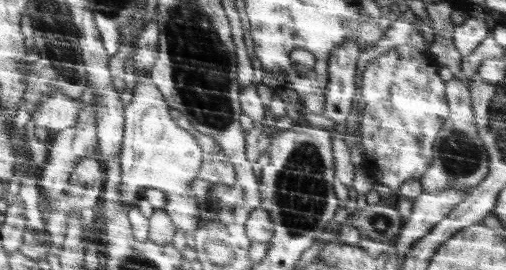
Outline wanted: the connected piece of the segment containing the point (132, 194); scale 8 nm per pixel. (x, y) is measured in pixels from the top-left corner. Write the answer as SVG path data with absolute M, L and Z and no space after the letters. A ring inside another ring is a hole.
M152 73L144 75L135 88L133 101L125 112L126 134L123 153L121 154L122 176L120 192L121 200L128 212L139 202L149 188L161 188L169 194L169 204L166 210L174 214L174 222L184 232L198 232L203 222L198 222L201 214L198 200L192 196L192 182L198 179L202 168L202 145L189 131L182 128L173 118L172 107L157 84L153 81ZM199 224L199 225L198 225Z

